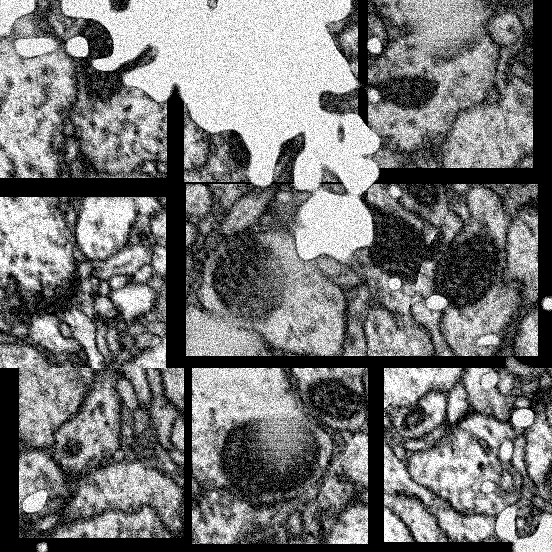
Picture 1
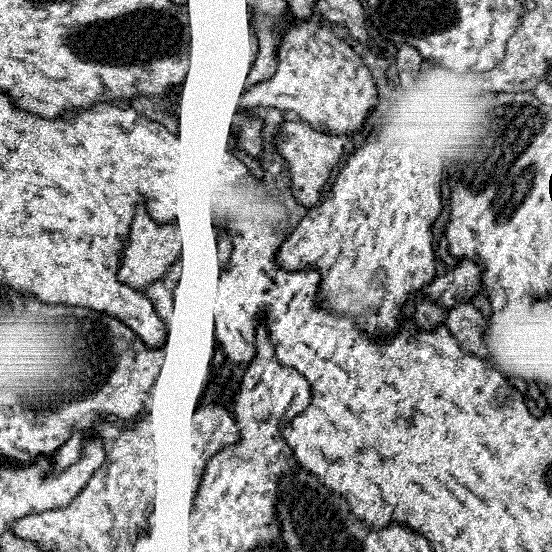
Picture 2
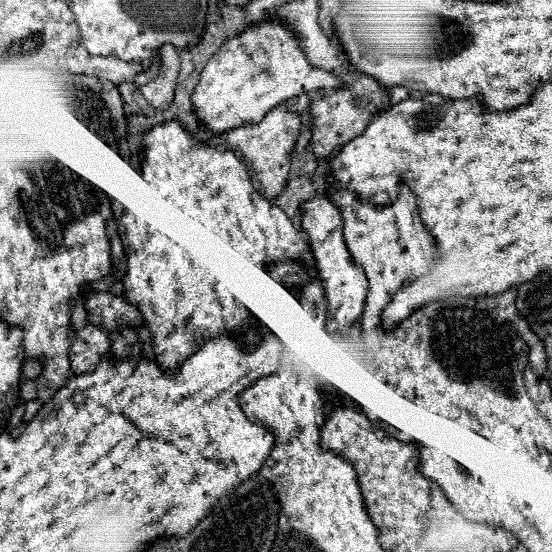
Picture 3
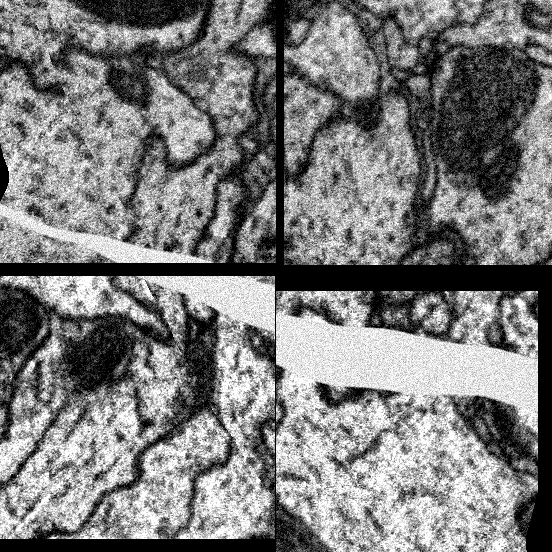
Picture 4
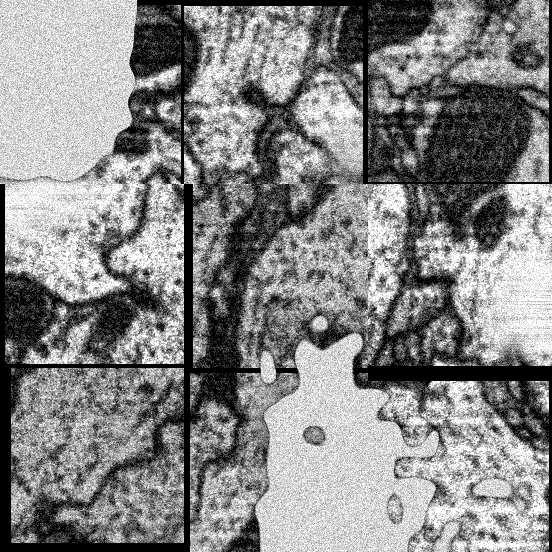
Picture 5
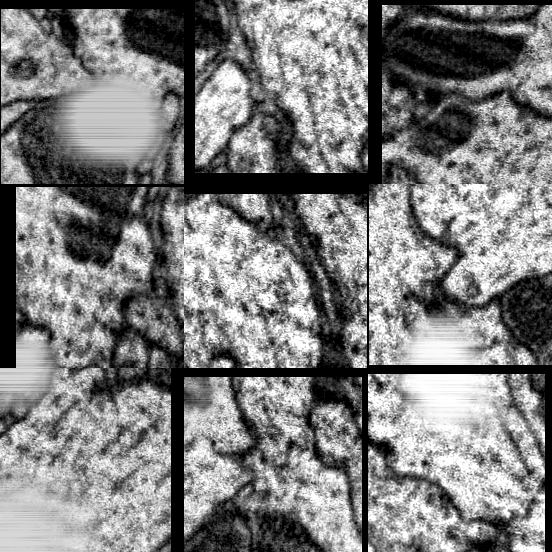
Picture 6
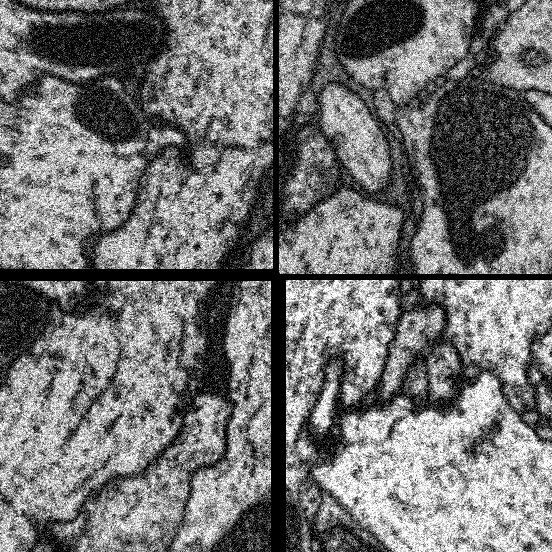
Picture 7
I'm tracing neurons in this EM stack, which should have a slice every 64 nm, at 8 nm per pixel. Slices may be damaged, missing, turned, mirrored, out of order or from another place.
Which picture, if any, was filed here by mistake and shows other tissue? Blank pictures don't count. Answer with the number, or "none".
1

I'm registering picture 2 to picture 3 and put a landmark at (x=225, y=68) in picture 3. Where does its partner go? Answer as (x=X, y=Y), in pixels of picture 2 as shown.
(x=349, y=77)

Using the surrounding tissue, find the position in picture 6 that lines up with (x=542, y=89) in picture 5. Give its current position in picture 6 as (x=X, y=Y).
(x=6, y=100)

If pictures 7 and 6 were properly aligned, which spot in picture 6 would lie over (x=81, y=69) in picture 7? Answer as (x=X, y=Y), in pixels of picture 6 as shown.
(x=480, y=81)

